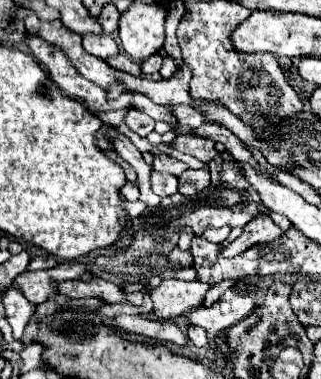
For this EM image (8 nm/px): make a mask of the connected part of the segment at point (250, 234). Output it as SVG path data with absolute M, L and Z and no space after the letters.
M258 215L244 227L244 231L238 239L234 239L226 249L220 251L220 257L242 255L246 249L250 249L254 245L272 243L280 235L282 235L282 229L278 225L274 225L272 219L268 219L266 215Z

